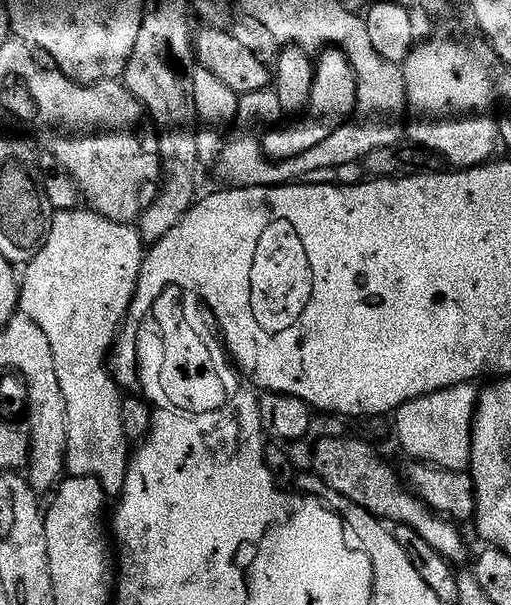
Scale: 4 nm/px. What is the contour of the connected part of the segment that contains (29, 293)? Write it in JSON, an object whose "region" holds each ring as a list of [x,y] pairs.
{"region":[[[89,209],[60,211],[51,218],[44,249],[36,253],[31,263],[25,264],[24,274],[20,279],[21,314],[36,321],[36,325],[44,329],[48,345],[52,345],[52,361],[56,361],[60,393],[64,393],[66,471],[73,477],[96,480],[108,497],[121,496],[132,458],[131,452],[126,452],[128,440],[121,421],[124,395],[110,375],[108,360],[134,300],[143,258],[144,244],[137,226],[108,221],[103,215],[96,215]]]}

